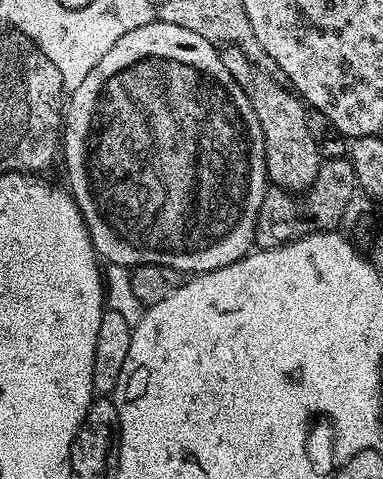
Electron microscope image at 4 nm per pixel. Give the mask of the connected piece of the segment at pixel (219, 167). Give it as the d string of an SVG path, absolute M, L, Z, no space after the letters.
M159 21L144 24L126 33L87 73L85 80L70 91L68 97L62 115L62 163L64 159L64 171L68 174L66 187L88 227L92 248L105 264L113 263L131 269L153 263L181 273L199 273L222 269L253 250L256 221L266 190L264 145L260 138L258 117L238 81L230 77L230 69L222 65L217 44L179 25L166 25Z

